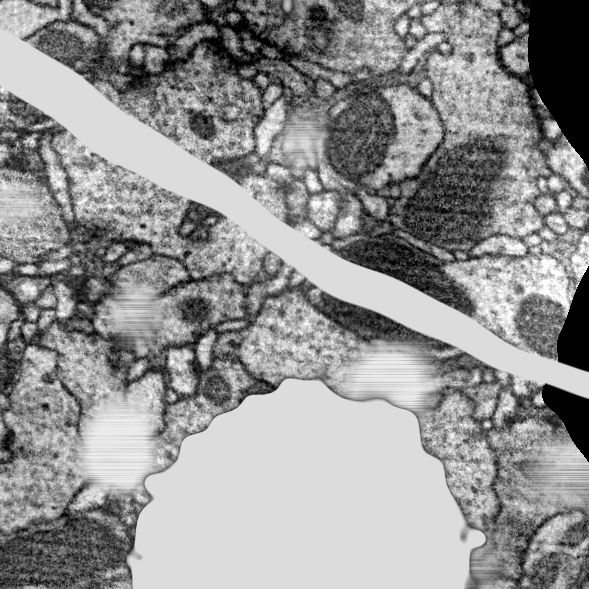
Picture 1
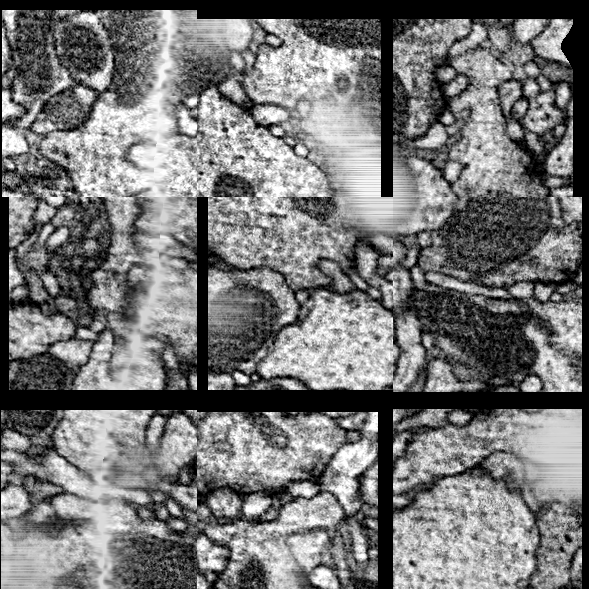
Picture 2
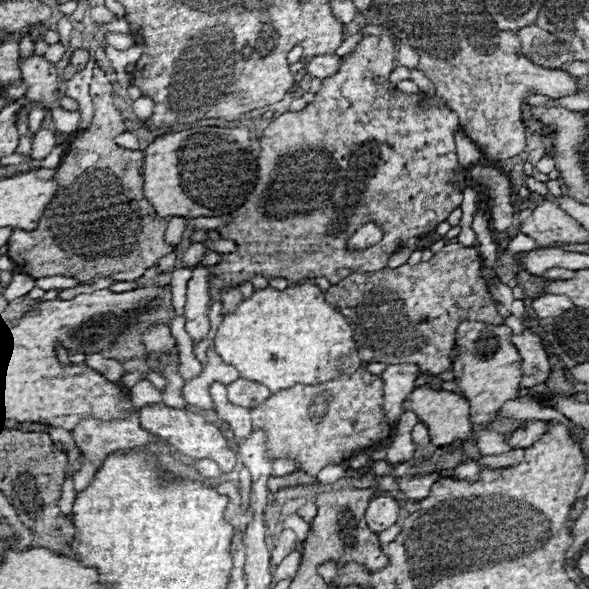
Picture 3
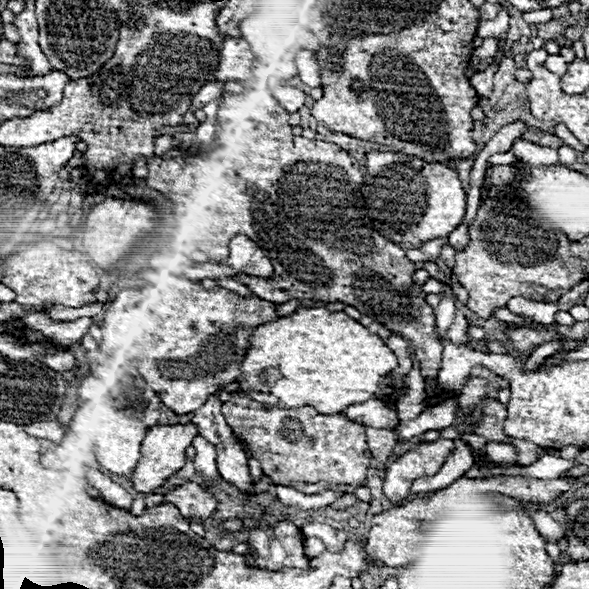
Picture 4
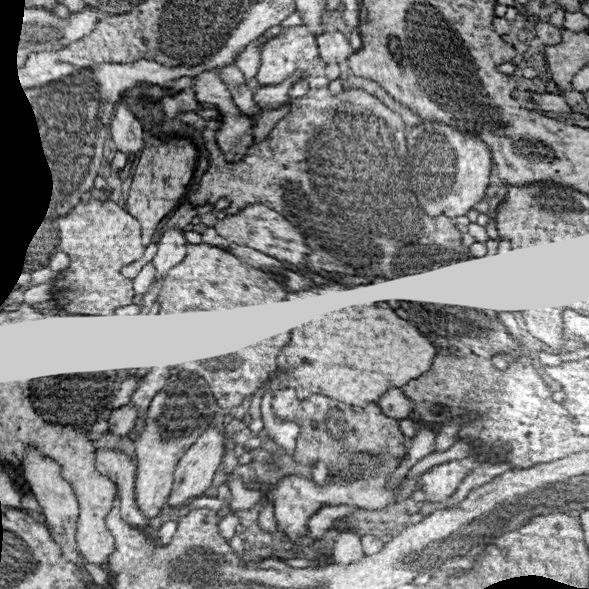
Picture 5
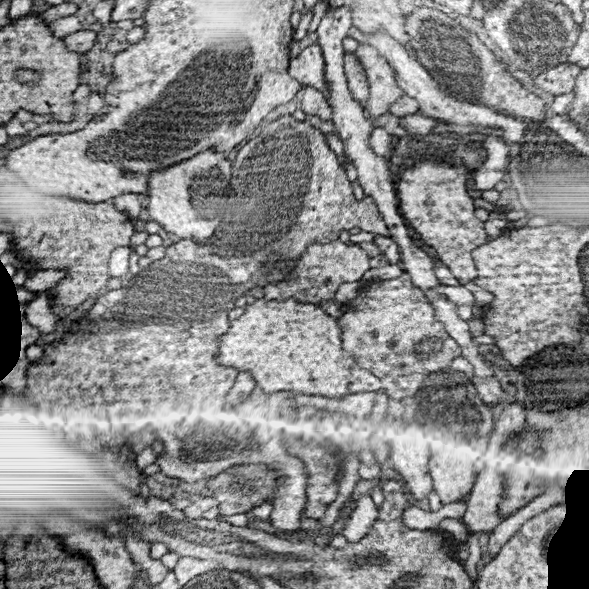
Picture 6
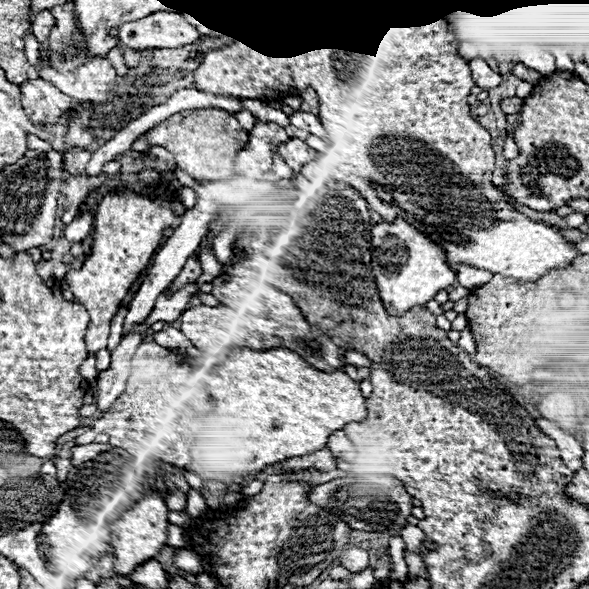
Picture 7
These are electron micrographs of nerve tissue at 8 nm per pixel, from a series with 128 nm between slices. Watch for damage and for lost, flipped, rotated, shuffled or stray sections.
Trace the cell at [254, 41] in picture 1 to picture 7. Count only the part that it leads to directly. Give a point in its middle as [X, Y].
[298, 152]

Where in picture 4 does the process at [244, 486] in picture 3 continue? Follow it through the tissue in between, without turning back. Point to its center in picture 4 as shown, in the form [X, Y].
[381, 442]

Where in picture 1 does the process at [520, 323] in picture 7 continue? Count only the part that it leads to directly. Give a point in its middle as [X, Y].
[483, 180]

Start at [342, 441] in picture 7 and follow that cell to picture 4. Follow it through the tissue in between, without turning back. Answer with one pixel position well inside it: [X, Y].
[376, 414]

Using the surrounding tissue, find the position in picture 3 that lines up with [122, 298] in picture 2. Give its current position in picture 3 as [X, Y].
[490, 258]

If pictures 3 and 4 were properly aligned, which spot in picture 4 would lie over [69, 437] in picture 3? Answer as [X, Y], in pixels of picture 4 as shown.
[543, 459]

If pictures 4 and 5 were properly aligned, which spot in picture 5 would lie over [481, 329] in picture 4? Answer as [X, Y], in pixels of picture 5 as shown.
[531, 334]

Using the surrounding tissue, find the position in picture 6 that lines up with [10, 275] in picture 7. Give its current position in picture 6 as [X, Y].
[551, 228]

